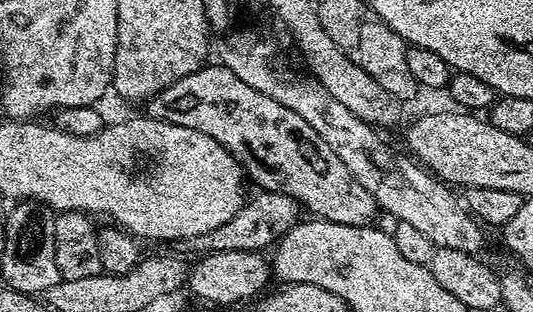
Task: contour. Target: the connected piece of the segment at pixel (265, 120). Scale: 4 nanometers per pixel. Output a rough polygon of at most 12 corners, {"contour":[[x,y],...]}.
{"contour":[[222,63],[147,116],[210,135],[266,193],[371,225],[374,195],[298,111]]}

